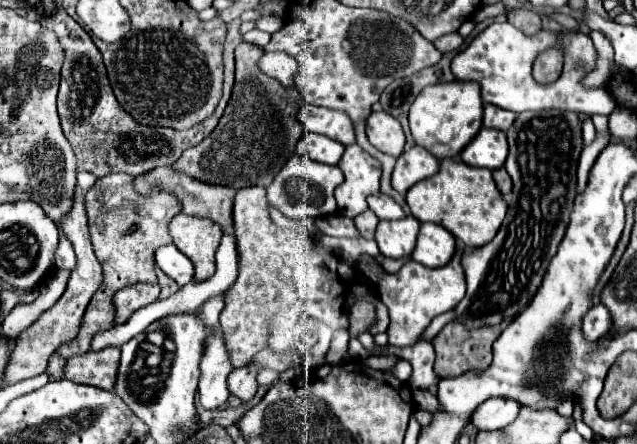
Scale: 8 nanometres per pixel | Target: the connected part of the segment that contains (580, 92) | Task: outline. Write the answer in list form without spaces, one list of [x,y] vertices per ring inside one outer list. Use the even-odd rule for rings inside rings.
[[[492,23],[472,43],[452,59],[452,73],[458,81],[474,81],[482,89],[482,101],[496,107],[522,113],[522,111],[542,111],[542,109],[562,109],[578,111],[586,115],[604,113],[616,109],[612,93],[602,87],[586,87],[582,83],[584,73],[596,69],[596,47],[586,33],[580,31],[556,31],[542,29],[536,35],[526,35],[510,23]],[[558,47],[564,53],[564,71],[558,81],[550,85],[540,85],[532,77],[532,63],[538,53]]]

